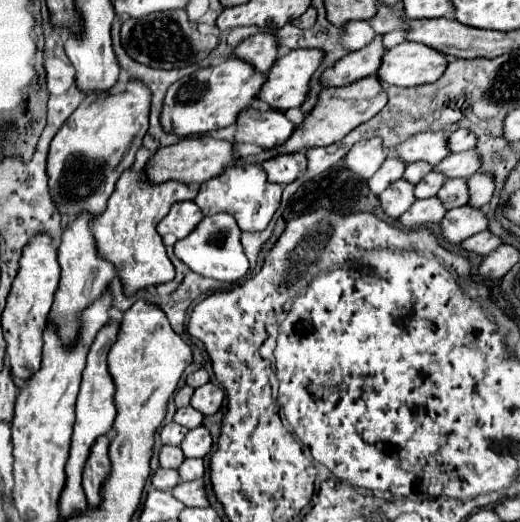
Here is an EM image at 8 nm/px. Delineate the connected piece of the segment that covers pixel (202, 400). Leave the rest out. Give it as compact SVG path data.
M205 383L203 387L197 387L191 397L191 407L201 411L203 415L213 415L223 403L223 391L215 383Z

